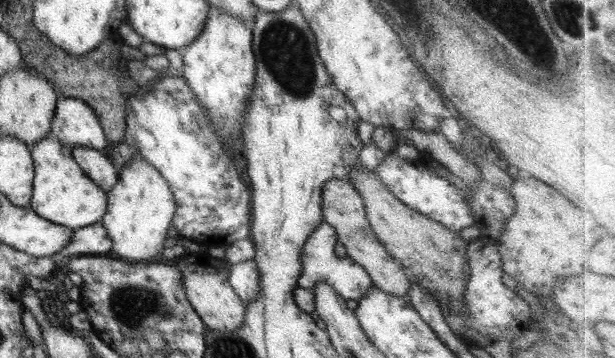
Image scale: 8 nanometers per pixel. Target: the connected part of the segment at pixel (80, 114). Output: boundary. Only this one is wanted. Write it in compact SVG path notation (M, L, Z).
M60 95L51 136L63 146L106 151L107 138L94 109L73 96Z

